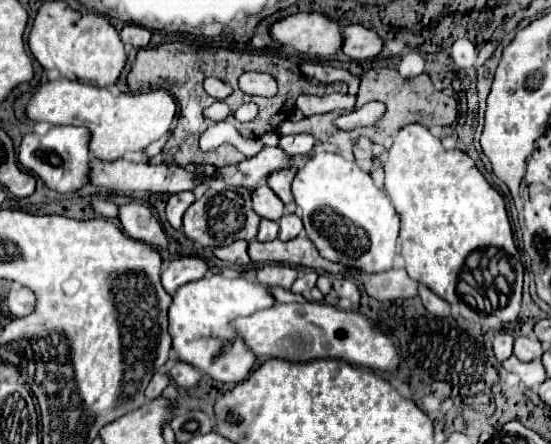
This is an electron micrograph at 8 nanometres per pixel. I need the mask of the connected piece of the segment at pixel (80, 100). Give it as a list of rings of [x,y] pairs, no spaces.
[[[67,78],[41,84],[25,106],[25,114],[33,122],[49,122],[53,126],[85,126],[91,134],[89,150],[99,160],[117,160],[125,152],[141,152],[151,142],[167,136],[171,132],[175,110],[177,106],[165,90],[113,94],[107,88],[97,88]]]

